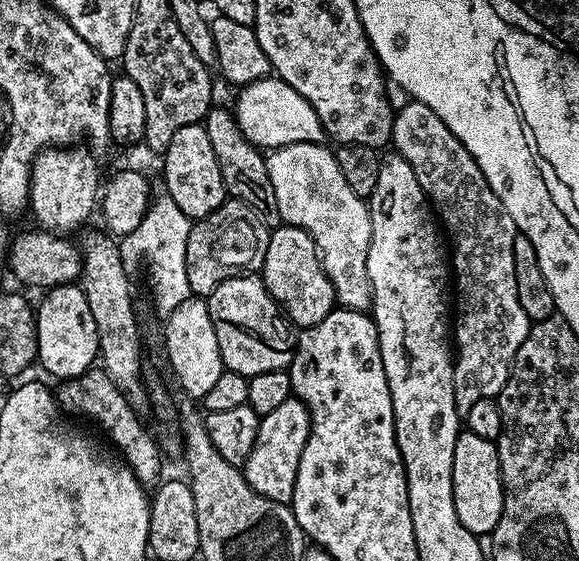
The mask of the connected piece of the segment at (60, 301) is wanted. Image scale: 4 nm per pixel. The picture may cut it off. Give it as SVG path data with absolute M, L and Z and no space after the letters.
M81 284L55 285L45 290L46 298L37 302L38 356L37 364L43 365L57 379L79 377L99 360L95 320L92 319L88 299L84 299Z

